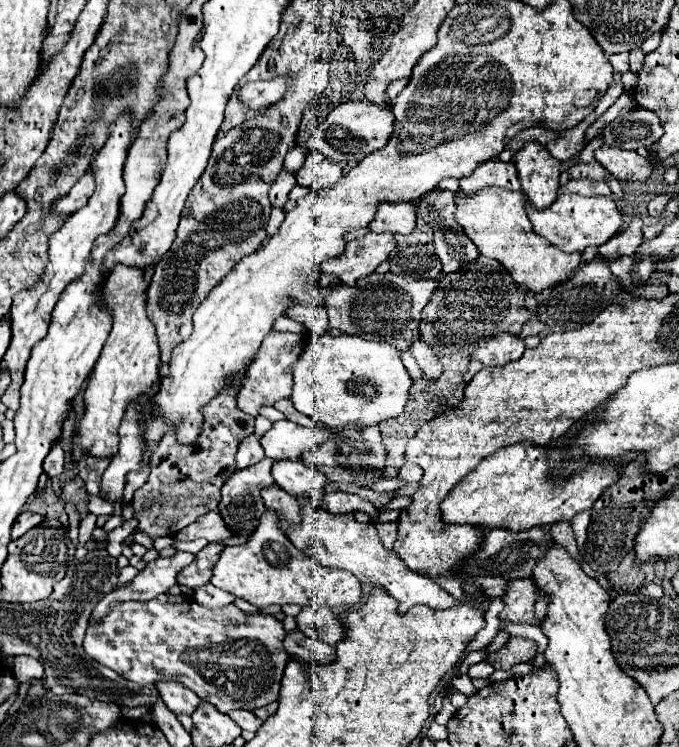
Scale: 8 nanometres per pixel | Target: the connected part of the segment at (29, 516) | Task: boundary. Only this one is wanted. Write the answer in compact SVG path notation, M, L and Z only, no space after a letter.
M31 511L21 513L21 515L15 519L15 523L13 523L11 537L13 537L13 539L19 539L19 537L21 537L21 535L25 535L31 527L39 525L39 521L43 521L43 517L41 517L41 515L37 515L37 513L31 513Z

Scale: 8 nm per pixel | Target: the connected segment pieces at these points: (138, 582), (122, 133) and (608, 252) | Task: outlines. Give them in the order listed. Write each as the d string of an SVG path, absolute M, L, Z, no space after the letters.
M175 553L173 557L159 557L153 563L147 563L145 569L139 571L137 577L133 577L133 581L111 591L97 603L91 615L91 623L99 623L113 609L115 603L129 601L129 599L147 601L161 593L167 593L177 583L175 575L179 573L179 569L189 565L193 559L195 557L191 553Z
M123 109L115 117L115 121L109 125L107 143L99 149L99 153L95 155L95 159L89 165L89 169L95 177L93 195L89 197L89 201L83 209L79 209L71 217L67 217L63 227L51 235L49 263L45 265L39 281L33 287L23 289L13 297L13 307L11 307L13 337L11 337L11 345L5 353L5 357L1 361L1 369L9 369L9 373L11 373L11 385L7 387L7 391L1 397L1 403L7 409L15 411L19 407L19 387L23 383L27 359L31 357L31 349L35 347L35 343L39 343L45 337L45 333L49 329L49 321L51 321L51 311L57 305L63 289L83 275L85 265L91 261L93 241L99 235L107 233L111 229L111 225L115 225L115 217L119 217L119 197L123 195L123 165L127 159L127 151L131 145L131 133L133 133L131 117L133 117L133 111Z
M633 217L629 227L623 229L621 233L617 233L615 237L611 237L611 241L603 243L599 247L599 253L601 257L613 261L625 253L635 253L635 249L641 245L643 241L643 231L641 231L641 219L639 217Z

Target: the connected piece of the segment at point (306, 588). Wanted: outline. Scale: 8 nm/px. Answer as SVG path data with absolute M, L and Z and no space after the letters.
M266 509L259 527L247 539L243 547L225 547L213 569L211 583L235 597L249 601L255 607L267 605L327 605L327 607L353 607L361 599L361 583L341 569L323 567L311 561L303 551L299 551L277 527L277 515Z

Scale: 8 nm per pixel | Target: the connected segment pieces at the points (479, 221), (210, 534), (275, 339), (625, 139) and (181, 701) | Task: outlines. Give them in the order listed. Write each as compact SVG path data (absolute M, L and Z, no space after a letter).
M481 189L475 193L475 197L463 197L457 193L455 219L477 245L481 255L499 261L511 273L517 285L527 287L533 293L541 293L543 289L551 289L567 281L579 267L581 253L565 253L551 245L545 237L539 237L525 215L525 201L527 199L521 191L511 193L507 189Z
M209 511L203 517L199 517L199 521L187 525L185 529L177 531L173 535L173 539L177 541L193 541L199 537L205 537L209 543L219 543L227 537L231 537L233 533L225 527L223 519L219 517L219 511Z
M271 333L271 337L267 341L263 341L263 353L259 353L259 361L255 361L255 365L251 365L251 369L247 371L247 377L243 379L241 389L237 391L235 399L237 399L237 407L241 411L247 411L249 415L257 417L259 409L265 405L273 405L279 399L285 399L291 395L291 387L293 387L293 375L289 373L291 365L301 357L303 351L307 351L307 337L311 335L311 341L315 339L313 333Z
M637 109L637 119L611 121L601 131L603 143L621 147L621 149L639 149L649 147L663 135L663 127L655 113Z
M157 681L155 687L159 689L161 699L173 713L191 715L195 711L195 705L199 705L199 697L179 681Z

